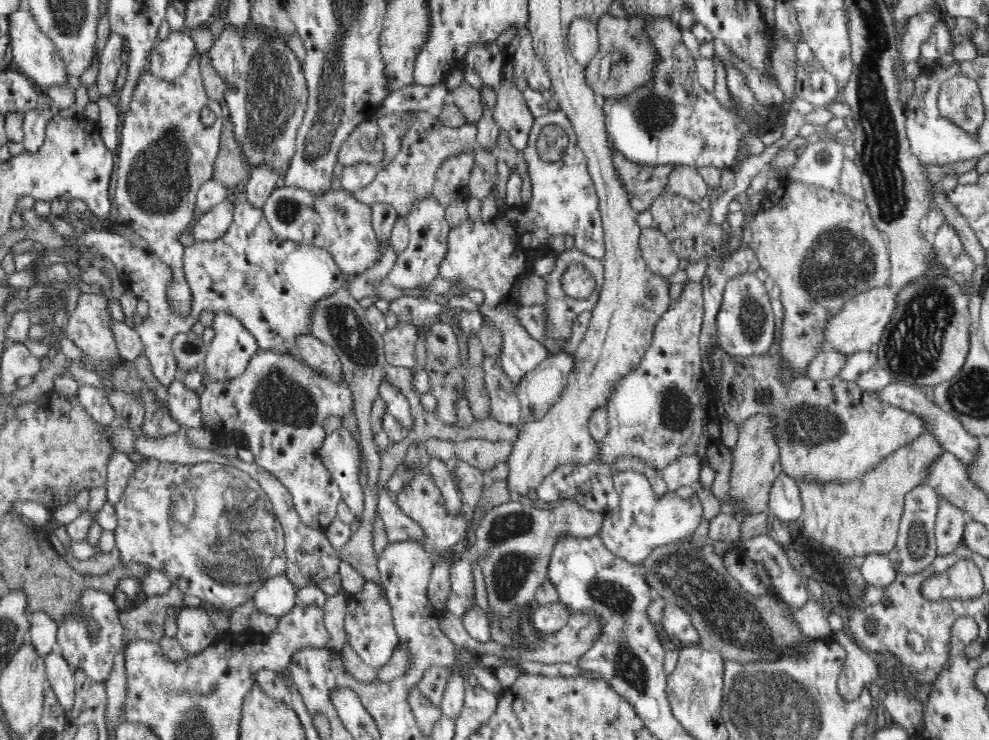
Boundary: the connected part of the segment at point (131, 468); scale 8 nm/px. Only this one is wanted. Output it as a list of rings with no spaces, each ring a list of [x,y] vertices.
[[[117,451],[109,458],[107,466],[107,502],[115,506],[118,504],[120,497],[124,494],[124,489],[128,484],[130,476],[135,473],[135,470],[141,465],[134,463],[128,455]]]

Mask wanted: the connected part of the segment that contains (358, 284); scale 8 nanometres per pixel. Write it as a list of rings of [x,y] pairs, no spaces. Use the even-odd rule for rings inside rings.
[[[387,246],[383,251],[382,260],[376,266],[364,273],[350,278],[348,282],[349,294],[356,300],[374,296],[376,288],[382,284],[382,280],[387,278],[387,274],[392,270],[397,253],[391,246]]]

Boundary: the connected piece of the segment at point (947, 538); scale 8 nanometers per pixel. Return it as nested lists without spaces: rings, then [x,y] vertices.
[[[939,498],[935,520],[937,554],[944,556],[954,552],[963,539],[963,530],[967,522],[965,512],[946,498]]]

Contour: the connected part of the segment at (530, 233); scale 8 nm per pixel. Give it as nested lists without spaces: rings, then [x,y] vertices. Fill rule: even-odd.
[[[561,109],[550,111],[548,115],[535,120],[520,159],[526,161],[528,175],[530,175],[530,181],[532,181],[531,198],[516,211],[502,212],[488,223],[482,223],[480,220],[476,222],[466,220],[459,225],[451,227],[447,238],[446,256],[439,264],[439,275],[454,284],[453,289],[455,292],[464,293],[464,291],[468,292],[474,289],[482,290],[484,293],[485,299],[482,306],[480,306],[480,314],[484,322],[498,327],[502,331],[504,344],[502,344],[503,348],[500,355],[501,366],[504,369],[504,373],[515,386],[520,384],[522,378],[528,372],[531,372],[544,360],[547,360],[544,348],[534,341],[534,338],[529,337],[526,330],[522,327],[515,314],[515,308],[522,308],[520,303],[520,284],[522,284],[522,280],[530,272],[533,272],[533,263],[548,252],[546,247],[548,238],[558,236],[558,234],[570,234],[570,236],[574,237],[574,247],[577,247],[578,250],[585,251],[586,254],[593,255],[594,258],[598,259],[603,259],[605,256],[603,222],[601,212],[599,211],[597,190],[589,175],[585,154],[582,152],[581,147],[577,145],[577,138],[572,123]],[[550,124],[560,126],[568,134],[565,154],[556,162],[546,162],[540,159],[538,148],[536,147],[536,140],[538,140],[538,135],[542,132],[542,128],[550,126]]]

